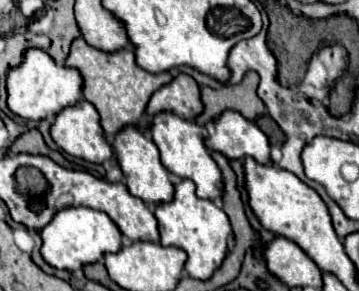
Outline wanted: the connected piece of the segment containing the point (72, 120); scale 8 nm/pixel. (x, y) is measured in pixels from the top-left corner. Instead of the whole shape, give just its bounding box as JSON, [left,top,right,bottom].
[50,100,112,164]

